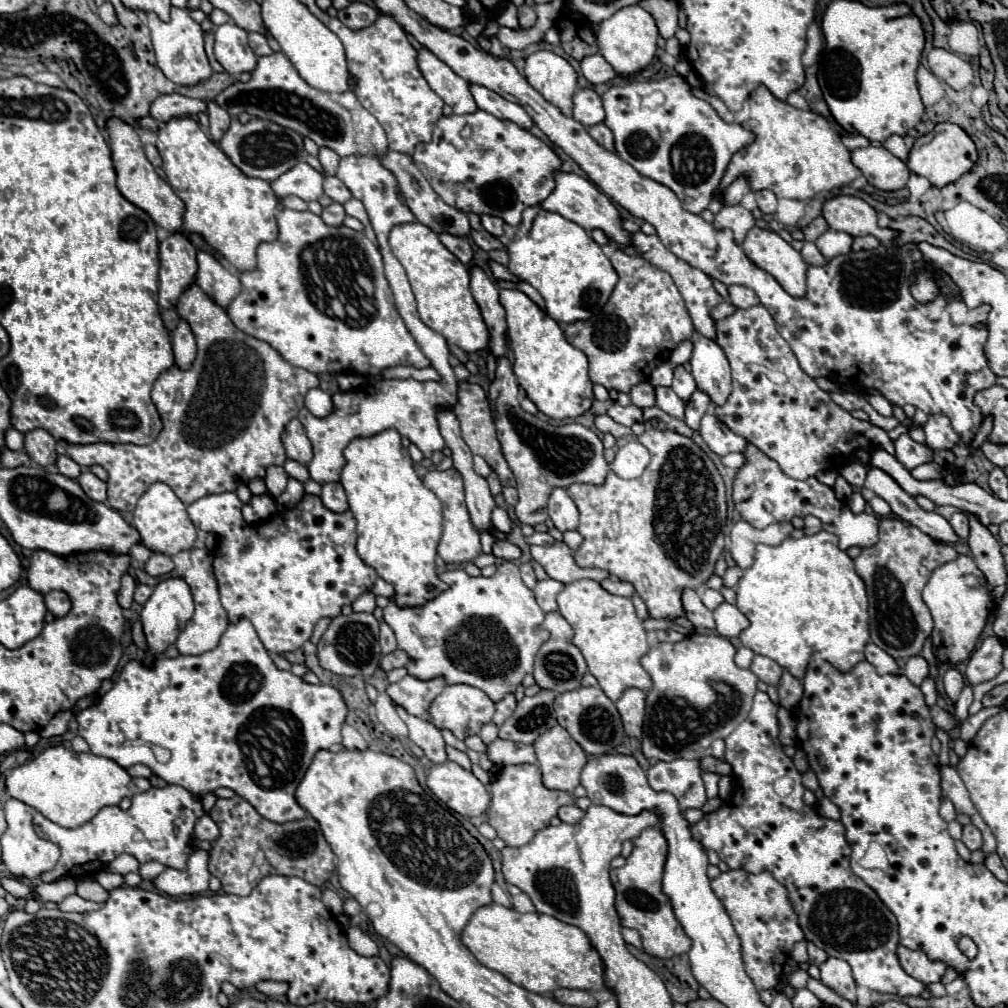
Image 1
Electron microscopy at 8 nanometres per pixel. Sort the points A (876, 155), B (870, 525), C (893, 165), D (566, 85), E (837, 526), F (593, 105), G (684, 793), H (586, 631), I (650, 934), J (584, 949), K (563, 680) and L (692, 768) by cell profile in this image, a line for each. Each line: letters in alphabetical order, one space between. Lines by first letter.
A C
B E
D
F
G L
H
I
J
K

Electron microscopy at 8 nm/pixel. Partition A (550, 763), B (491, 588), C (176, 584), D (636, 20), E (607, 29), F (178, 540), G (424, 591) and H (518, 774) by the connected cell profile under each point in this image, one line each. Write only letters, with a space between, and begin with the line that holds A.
A
B
C
D E
F
G
H

